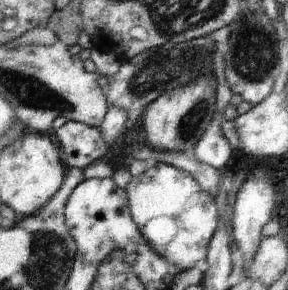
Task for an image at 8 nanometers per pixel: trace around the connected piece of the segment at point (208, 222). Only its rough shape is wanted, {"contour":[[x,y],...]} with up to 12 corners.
{"contour":[[156,163],[126,194],[152,248],[188,272],[218,218],[192,174]]}

